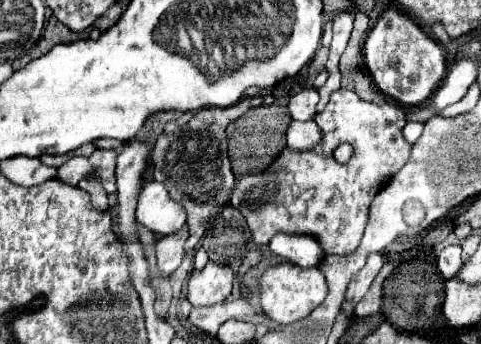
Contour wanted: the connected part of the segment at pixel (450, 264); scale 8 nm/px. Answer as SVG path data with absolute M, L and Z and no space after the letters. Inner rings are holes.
M447 246L437 258L437 266L439 266L439 272L443 274L443 278L453 278L455 272L459 272L461 264L463 264L461 246Z

